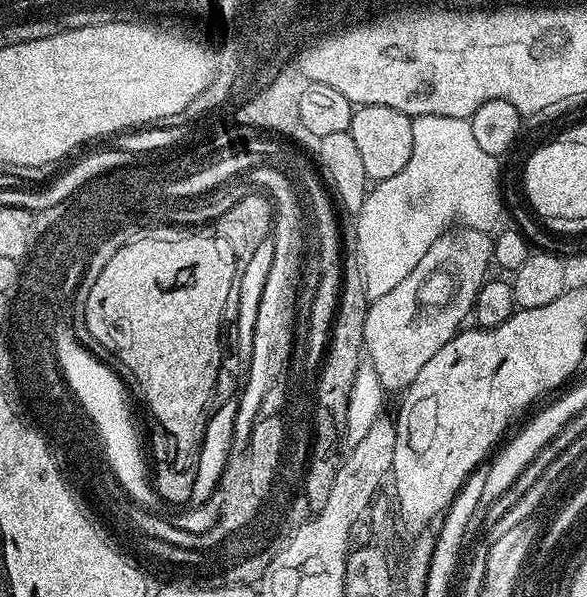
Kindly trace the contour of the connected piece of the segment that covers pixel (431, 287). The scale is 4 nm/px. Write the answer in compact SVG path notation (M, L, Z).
M453 227L442 237L435 239L435 243L431 243L425 260L415 263L415 271L411 271L407 279L402 279L396 287L391 287L387 295L372 298L365 311L365 323L361 327L360 336L363 338L364 352L366 354L369 352L368 362L379 375L382 389L386 391L408 389L415 375L419 375L419 371L423 371L423 366L434 357L435 351L439 351L443 343L447 343L461 332L468 322L465 320L468 317L470 320L473 304L487 280L485 272L488 271L489 265L491 269L492 261L493 237L486 230Z

